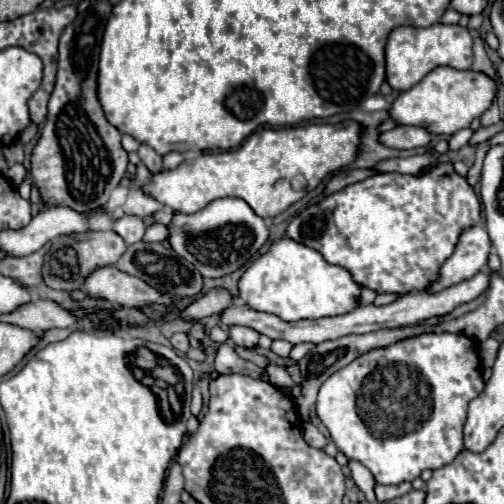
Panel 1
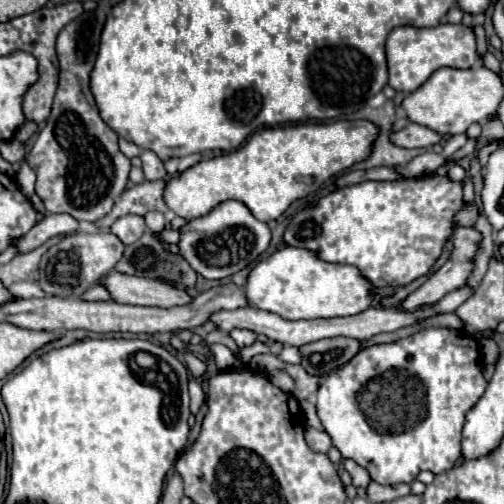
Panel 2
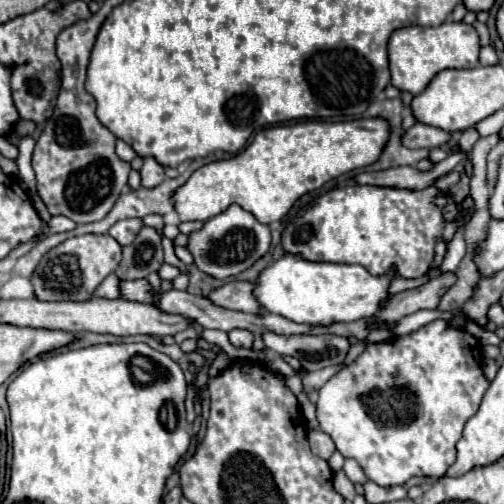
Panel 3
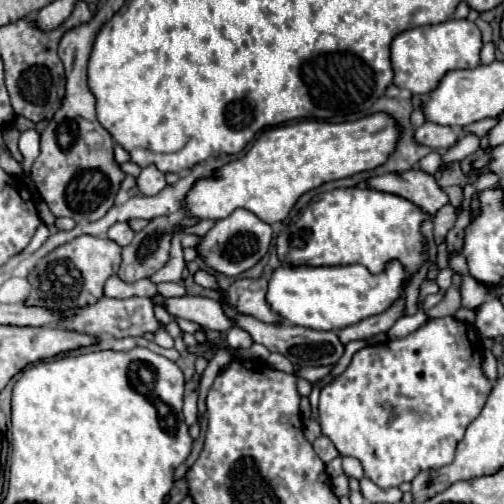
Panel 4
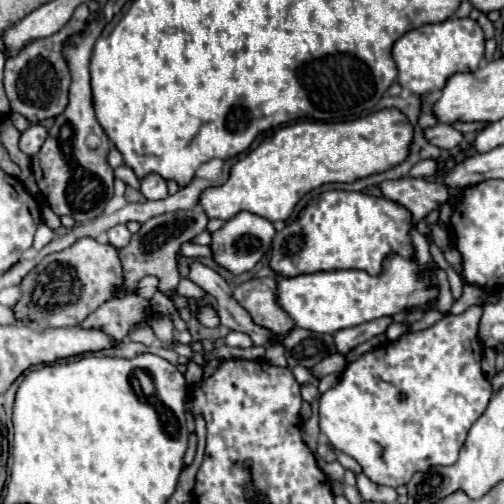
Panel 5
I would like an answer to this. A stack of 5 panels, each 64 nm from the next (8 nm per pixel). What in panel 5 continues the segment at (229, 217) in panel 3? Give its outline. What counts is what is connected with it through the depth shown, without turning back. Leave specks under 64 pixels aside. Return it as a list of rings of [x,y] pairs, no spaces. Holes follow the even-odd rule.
[[[240,212],[240,216],[232,216],[232,220],[226,220],[220,230],[212,232],[212,242],[210,242],[212,258],[220,268],[224,268],[232,274],[248,272],[268,252],[274,232],[276,230],[268,220],[264,220],[260,216],[252,216],[252,212]]]

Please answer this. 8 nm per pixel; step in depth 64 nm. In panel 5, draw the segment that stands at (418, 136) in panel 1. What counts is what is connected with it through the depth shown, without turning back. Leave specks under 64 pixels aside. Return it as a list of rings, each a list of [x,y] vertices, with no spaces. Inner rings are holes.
[[[436,124],[432,128],[426,128],[424,138],[430,144],[438,146],[440,150],[450,150],[462,142],[462,134],[458,130],[454,130],[450,124]]]

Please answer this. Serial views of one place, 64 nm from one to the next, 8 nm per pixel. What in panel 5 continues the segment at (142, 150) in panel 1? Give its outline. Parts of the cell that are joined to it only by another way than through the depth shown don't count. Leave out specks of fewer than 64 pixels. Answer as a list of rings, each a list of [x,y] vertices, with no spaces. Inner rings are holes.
[[[148,174],[144,178],[140,178],[140,192],[148,198],[148,200],[162,200],[168,196],[168,188],[166,188],[166,180],[160,174]]]

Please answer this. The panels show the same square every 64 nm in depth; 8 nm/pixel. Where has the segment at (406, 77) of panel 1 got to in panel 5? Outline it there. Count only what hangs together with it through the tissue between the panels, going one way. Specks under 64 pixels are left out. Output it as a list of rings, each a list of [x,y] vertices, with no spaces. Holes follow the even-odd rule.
[[[448,18],[448,20],[438,22],[438,24],[426,24],[426,26],[414,28],[410,32],[406,32],[404,36],[400,36],[394,42],[392,58],[394,58],[396,68],[398,68],[398,84],[402,88],[408,88],[414,94],[422,96],[422,94],[428,94],[428,92],[434,92],[434,90],[442,90],[446,80],[452,74],[456,74],[456,72],[474,72],[480,66],[480,62],[484,58],[484,32],[478,26],[478,22],[474,22],[472,18],[454,18],[454,20]]]

